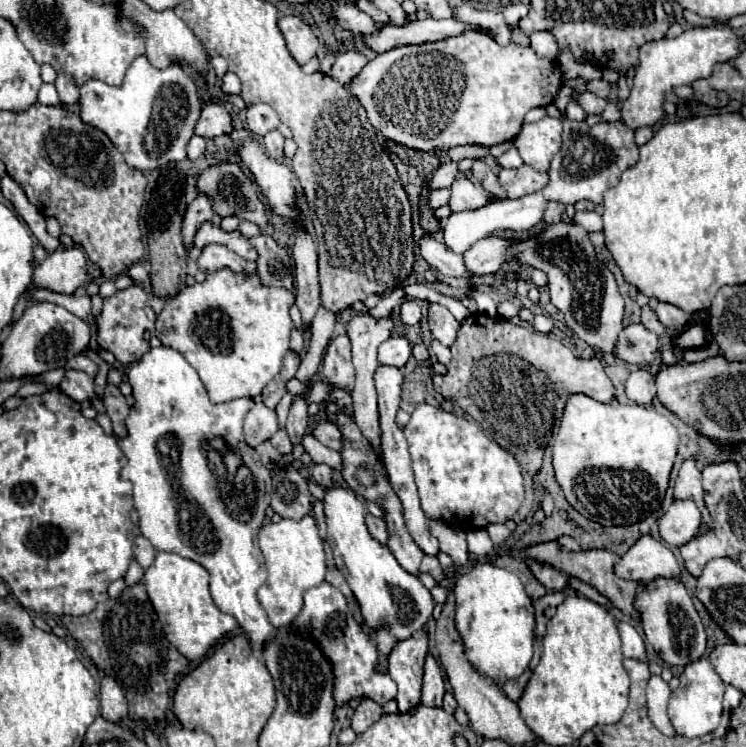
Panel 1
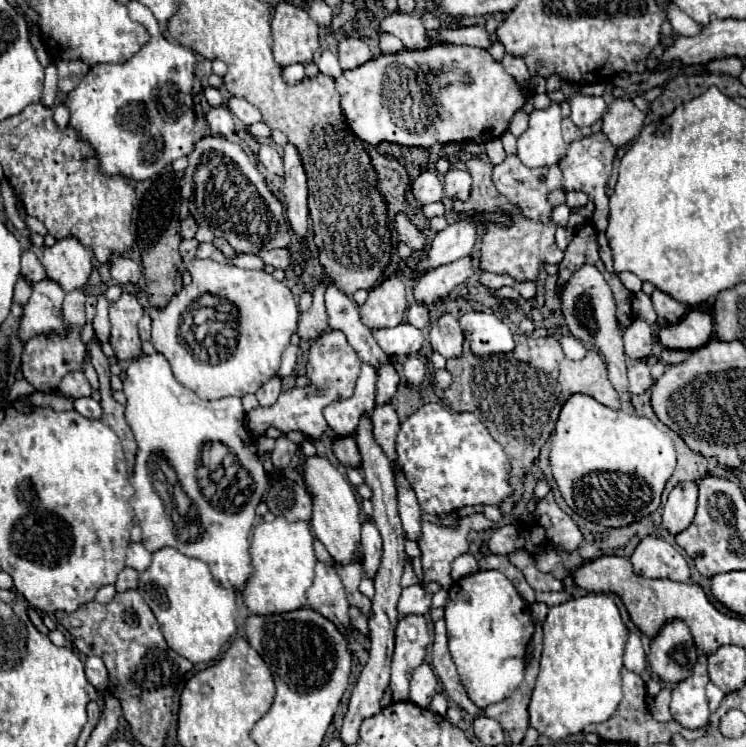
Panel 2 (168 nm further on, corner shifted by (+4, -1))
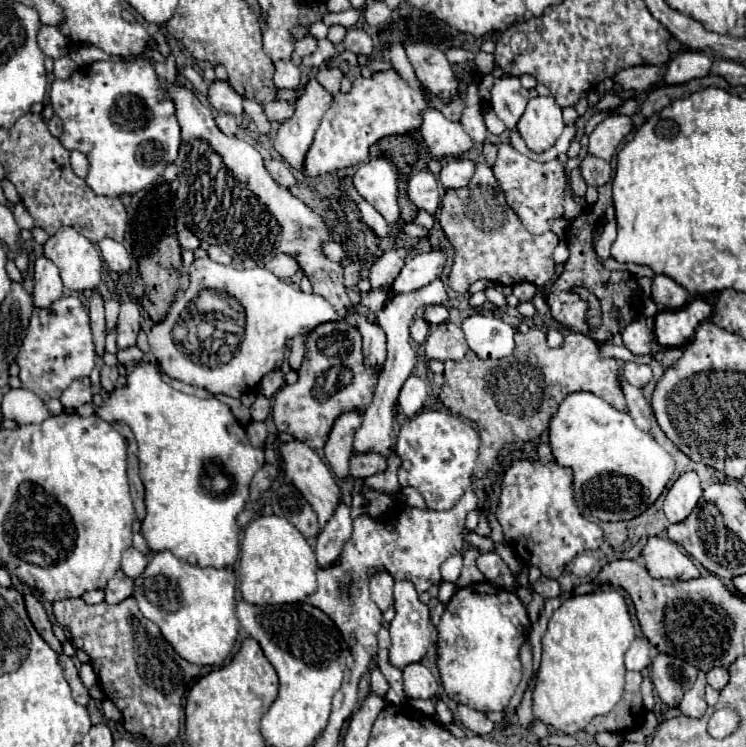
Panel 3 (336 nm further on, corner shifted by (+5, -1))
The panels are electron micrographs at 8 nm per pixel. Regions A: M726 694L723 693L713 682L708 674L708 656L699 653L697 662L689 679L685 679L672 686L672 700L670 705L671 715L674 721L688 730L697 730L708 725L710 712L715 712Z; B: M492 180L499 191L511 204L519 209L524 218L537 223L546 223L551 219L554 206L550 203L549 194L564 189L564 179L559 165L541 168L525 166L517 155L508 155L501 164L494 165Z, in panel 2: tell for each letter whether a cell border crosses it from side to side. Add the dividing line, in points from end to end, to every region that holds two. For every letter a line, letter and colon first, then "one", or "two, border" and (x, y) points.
A: two, border (710, 681), (705, 686), (705, 695), (710, 711)
B: one

